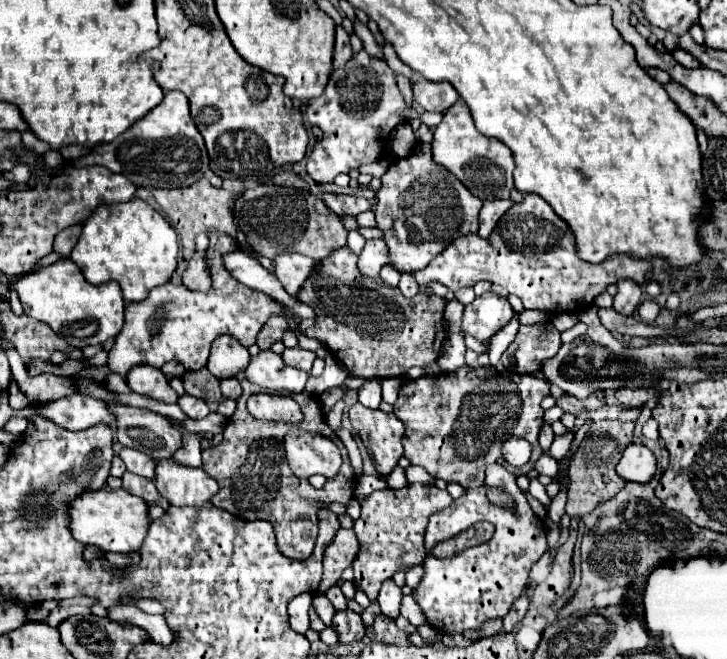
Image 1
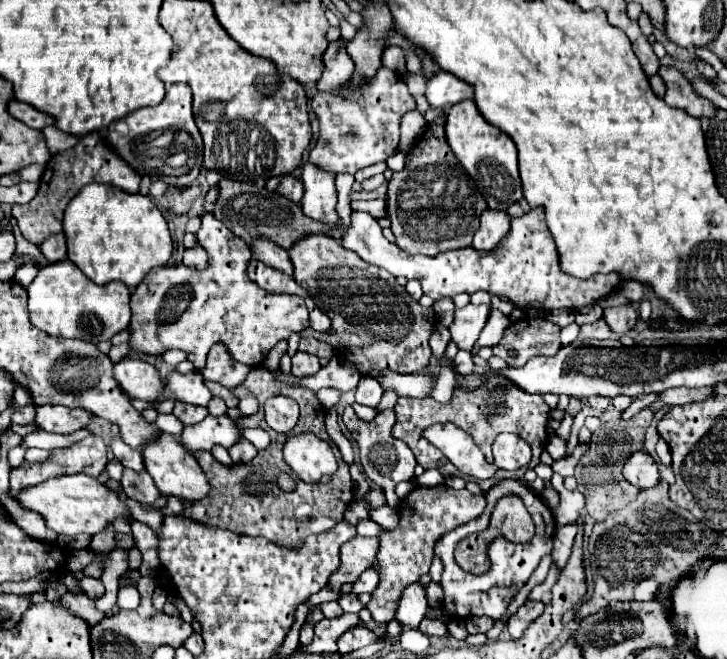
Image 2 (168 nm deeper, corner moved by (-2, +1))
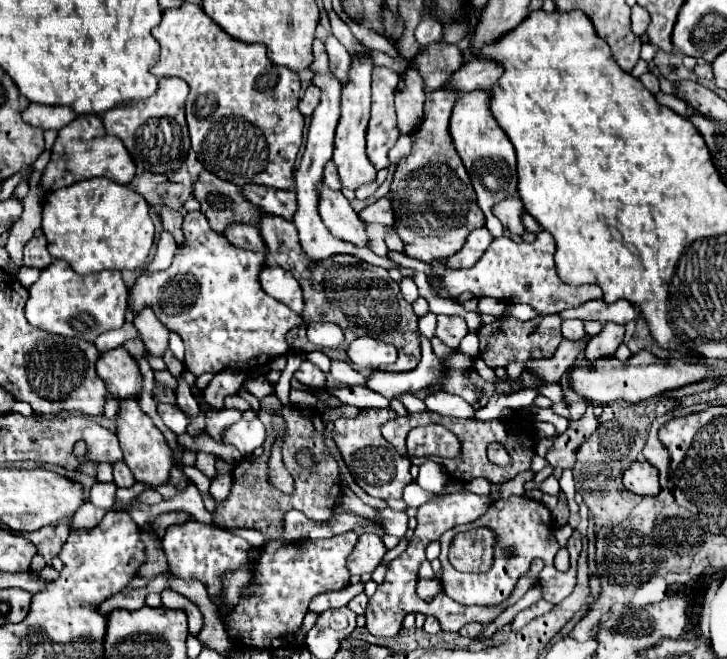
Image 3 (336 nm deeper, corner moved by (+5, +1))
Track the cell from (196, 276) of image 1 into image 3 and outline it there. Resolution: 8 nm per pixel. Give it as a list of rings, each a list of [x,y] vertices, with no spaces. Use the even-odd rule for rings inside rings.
[[[161,209],[159,211],[159,217],[163,221],[163,227],[175,237],[177,245],[185,243],[185,237],[183,237],[183,211],[171,211],[171,209]]]

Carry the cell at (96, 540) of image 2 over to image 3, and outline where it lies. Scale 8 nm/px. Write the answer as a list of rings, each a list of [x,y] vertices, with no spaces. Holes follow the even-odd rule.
[[[97,481],[90,489],[90,502],[97,507],[111,508],[117,486],[114,483],[103,483]]]

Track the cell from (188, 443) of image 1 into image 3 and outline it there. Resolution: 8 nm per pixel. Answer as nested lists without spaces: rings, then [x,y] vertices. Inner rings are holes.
[[[259,419],[253,421],[239,421],[235,425],[231,425],[223,435],[221,435],[223,443],[227,445],[235,445],[241,455],[251,455],[255,447],[261,447],[265,441],[265,427]]]

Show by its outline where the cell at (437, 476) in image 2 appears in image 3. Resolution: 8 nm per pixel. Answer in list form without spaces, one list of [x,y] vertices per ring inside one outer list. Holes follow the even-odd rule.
[[[425,461],[421,467],[419,467],[419,477],[417,477],[417,485],[429,493],[441,493],[445,483],[447,483],[447,473],[445,469],[441,469],[439,463],[435,461]]]

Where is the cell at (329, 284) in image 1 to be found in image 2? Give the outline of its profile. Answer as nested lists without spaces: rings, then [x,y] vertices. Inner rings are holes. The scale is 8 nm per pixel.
[[[308,233],[308,237],[300,237],[292,251],[288,251],[294,265],[294,279],[308,289],[314,297],[316,305],[330,317],[334,335],[326,337],[326,343],[336,349],[338,355],[352,361],[362,373],[372,369],[392,369],[398,373],[414,373],[424,369],[430,363],[432,351],[428,347],[430,333],[436,325],[436,317],[432,309],[422,307],[416,299],[408,295],[408,291],[398,285],[398,281],[384,269],[376,269],[362,261],[356,253],[340,247],[340,243],[324,233]]]

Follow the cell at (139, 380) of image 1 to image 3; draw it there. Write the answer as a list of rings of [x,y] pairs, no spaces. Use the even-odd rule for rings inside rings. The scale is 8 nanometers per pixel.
[[[123,347],[101,353],[97,361],[97,373],[113,397],[139,399],[143,389],[143,375],[137,361]]]

